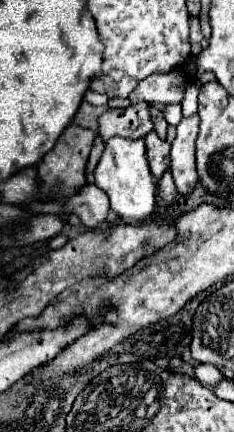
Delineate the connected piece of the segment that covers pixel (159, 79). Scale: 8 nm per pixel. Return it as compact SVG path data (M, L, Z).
M172 69L170 73L152 73L144 81L138 83L138 87L130 93L130 103L162 103L162 105L172 105L172 103L182 103L184 91L188 85L192 85L194 79L186 75L180 69Z

